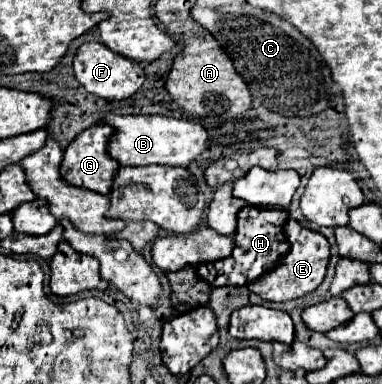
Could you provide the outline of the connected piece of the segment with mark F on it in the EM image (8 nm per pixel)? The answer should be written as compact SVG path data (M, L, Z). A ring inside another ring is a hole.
M83 43L73 59L73 69L75 69L75 77L77 81L93 95L99 95L103 99L109 101L121 101L131 97L145 81L145 71L139 63L123 59L121 55L115 55L113 51L109 51L107 47L103 47L101 43Z

